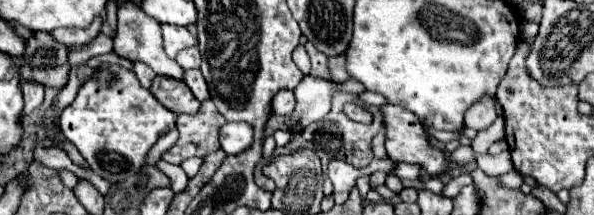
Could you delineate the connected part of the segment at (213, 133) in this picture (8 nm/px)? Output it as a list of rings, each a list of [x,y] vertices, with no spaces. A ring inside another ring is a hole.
[[[211,99],[201,103],[201,109],[195,115],[179,115],[177,143],[163,153],[163,159],[169,163],[181,163],[189,157],[205,157],[219,149],[219,129],[223,127],[225,117],[217,111]]]

